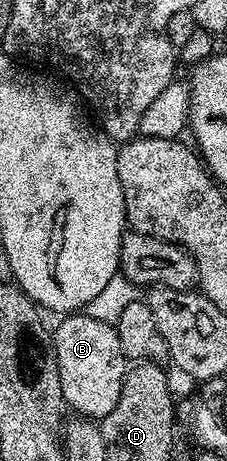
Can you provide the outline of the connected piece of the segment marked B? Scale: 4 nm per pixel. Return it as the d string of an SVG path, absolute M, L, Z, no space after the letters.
M70 313L60 322L52 336L65 406L78 416L100 421L115 409L125 380L127 360L123 345L119 345L119 333L114 324L95 320L84 313Z

